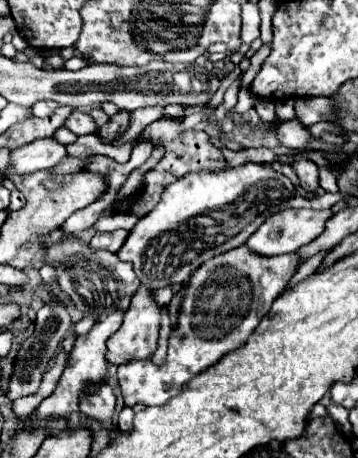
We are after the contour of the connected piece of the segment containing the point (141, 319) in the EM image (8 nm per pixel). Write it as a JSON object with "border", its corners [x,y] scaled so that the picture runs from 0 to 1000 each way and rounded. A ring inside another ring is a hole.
{"border":[[[391,624],[385,638],[369,646],[369,664],[358,672],[358,681],[346,686],[346,703],[335,712],[330,725],[318,725],[313,738],[302,738],[302,773],[296,786],[307,795],[352,795],[385,777],[419,782],[436,764],[436,747],[441,747],[441,725],[447,725],[447,707],[453,707],[453,668],[430,655],[430,633],[413,633],[413,624]]]}

